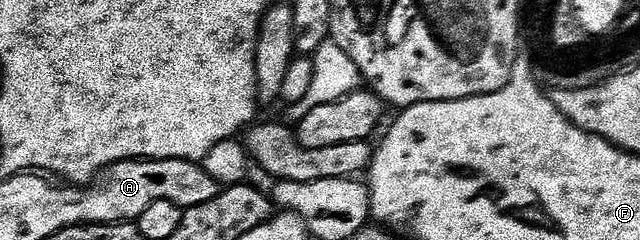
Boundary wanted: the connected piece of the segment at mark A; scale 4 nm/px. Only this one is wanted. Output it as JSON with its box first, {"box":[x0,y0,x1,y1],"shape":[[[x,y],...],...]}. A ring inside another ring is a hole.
{"box":[102,159,223,223],"shape":[[[131,159],[102,172],[109,179],[109,223],[135,221],[155,201],[171,201],[183,209],[203,205],[223,190],[222,184],[205,171],[200,162],[191,159]]]}

